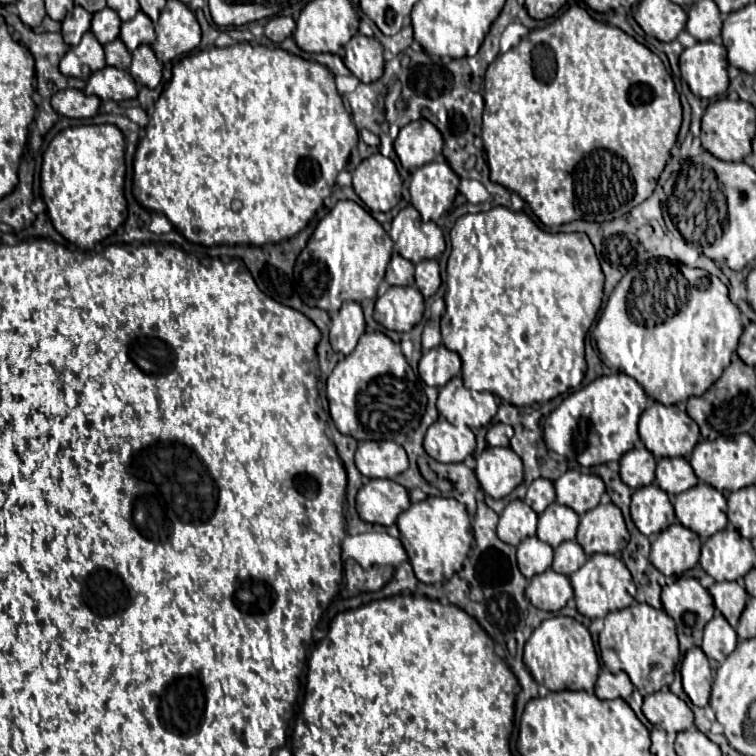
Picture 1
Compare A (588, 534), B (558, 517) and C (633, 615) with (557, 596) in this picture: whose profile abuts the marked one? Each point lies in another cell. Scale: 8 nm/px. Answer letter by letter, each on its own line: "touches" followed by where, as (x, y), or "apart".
A: apart
B: apart
C: apart

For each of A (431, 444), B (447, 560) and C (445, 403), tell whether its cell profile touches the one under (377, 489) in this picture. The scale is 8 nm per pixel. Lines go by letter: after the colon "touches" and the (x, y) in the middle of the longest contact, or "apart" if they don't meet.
A: apart
B: touches (402, 512)
C: apart

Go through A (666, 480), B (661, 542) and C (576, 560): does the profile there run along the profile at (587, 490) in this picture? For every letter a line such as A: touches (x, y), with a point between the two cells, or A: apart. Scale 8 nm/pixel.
A: apart
B: apart
C: apart

